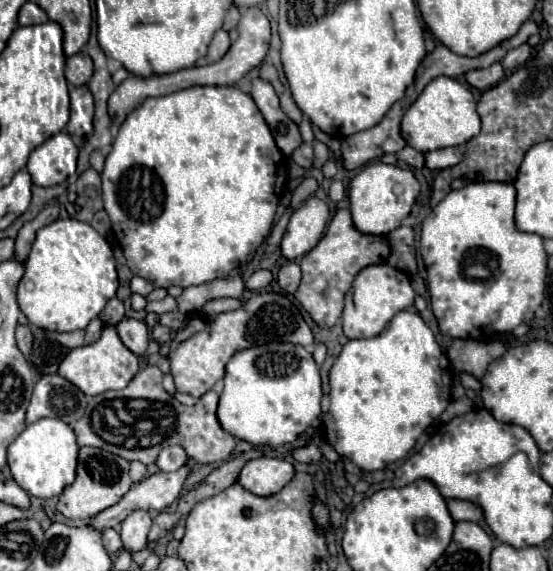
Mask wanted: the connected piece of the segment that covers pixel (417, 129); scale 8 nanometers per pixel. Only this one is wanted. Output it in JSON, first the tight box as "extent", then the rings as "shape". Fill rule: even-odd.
{"extent":[401,76,481,152],"shape":[[[439,76],[431,80],[419,94],[419,98],[409,106],[407,114],[403,116],[401,130],[403,138],[407,138],[407,144],[419,152],[437,150],[445,146],[461,146],[481,132],[479,114],[475,112],[475,98],[469,88],[457,82],[455,78]]]}

